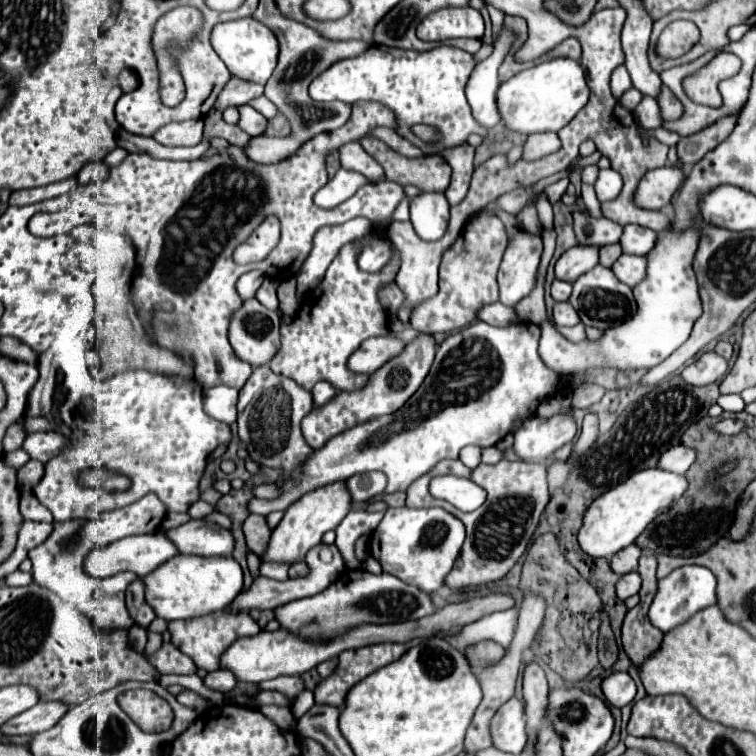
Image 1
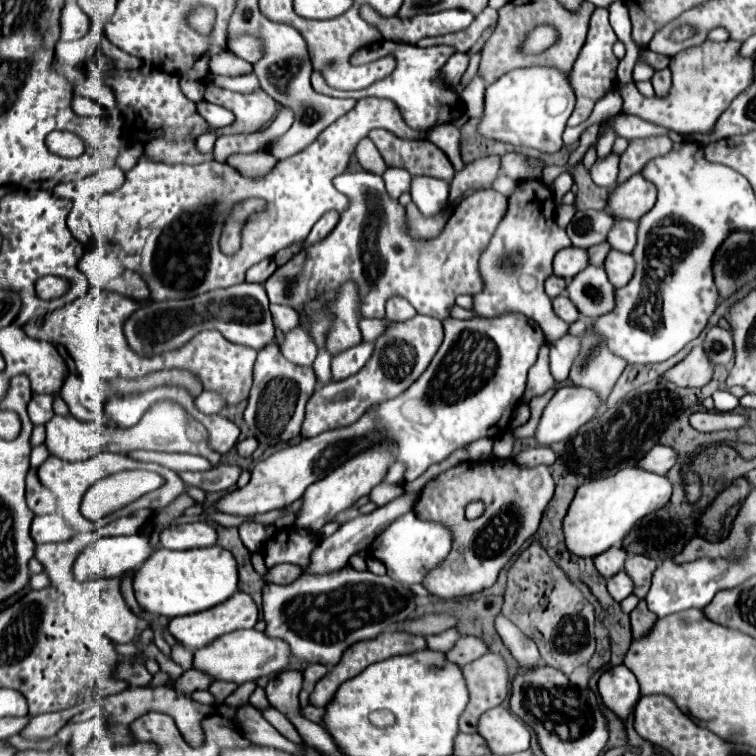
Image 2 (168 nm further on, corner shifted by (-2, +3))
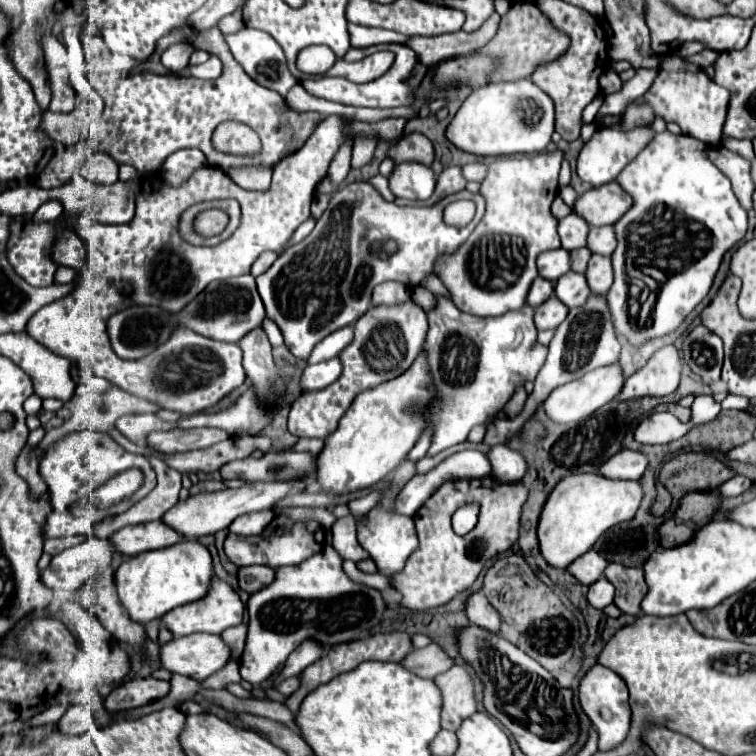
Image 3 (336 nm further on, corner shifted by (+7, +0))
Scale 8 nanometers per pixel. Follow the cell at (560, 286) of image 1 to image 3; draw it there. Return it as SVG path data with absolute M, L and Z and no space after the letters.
M537 277L529 289L529 297L527 297L527 305L531 307L539 307L539 303L543 303L545 299L549 299L553 295L553 283L543 279L543 277Z

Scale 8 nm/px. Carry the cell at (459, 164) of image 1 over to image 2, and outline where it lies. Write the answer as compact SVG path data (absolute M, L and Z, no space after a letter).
M454 124L437 126L428 131L427 137L450 158L450 162L454 164L454 170L462 170L464 162L460 160L460 148L458 148L458 144L460 144L460 132L458 132L458 128Z

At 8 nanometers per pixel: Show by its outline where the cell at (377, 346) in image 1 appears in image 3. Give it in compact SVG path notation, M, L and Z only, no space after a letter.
M337 357L317 363L317 365L307 365L303 371L303 377L301 377L301 387L303 387L303 391L325 389L331 383L335 383L341 377L341 373L343 373L343 365Z

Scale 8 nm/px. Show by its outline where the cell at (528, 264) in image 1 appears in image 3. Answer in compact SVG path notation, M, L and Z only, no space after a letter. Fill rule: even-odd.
M551 151L535 157L497 157L489 163L491 171L479 191L487 201L485 217L467 243L447 259L447 267L443 267L441 281L461 311L477 317L497 317L527 305L529 287L539 275L535 265L539 253L561 247L557 219L551 213L561 161L561 151ZM501 239L513 241L509 247L491 247Z

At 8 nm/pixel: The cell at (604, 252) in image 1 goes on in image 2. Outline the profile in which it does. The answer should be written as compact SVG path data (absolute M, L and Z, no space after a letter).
M608 242L596 244L596 246L588 248L588 262L592 266L602 266L604 260L606 260L606 256L608 256L608 252L610 252L610 244Z

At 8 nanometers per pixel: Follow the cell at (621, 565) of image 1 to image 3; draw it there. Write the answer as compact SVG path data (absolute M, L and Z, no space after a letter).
M591 549L587 551L587 555L581 555L579 559L575 559L567 569L583 585L593 585L599 577L603 577L605 567L607 567L607 559L603 559L595 549Z

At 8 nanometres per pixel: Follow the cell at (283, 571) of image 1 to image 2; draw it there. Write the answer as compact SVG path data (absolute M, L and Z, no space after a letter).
M278 528L264 544L264 562L268 568L290 562L306 570L316 544L320 544L318 534L304 536L304 532L296 532L296 528Z

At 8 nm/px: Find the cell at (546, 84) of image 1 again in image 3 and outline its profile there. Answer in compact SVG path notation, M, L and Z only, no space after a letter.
M531 79L499 81L473 89L447 127L447 137L455 147L475 155L515 155L539 153L551 143L555 131L553 99Z

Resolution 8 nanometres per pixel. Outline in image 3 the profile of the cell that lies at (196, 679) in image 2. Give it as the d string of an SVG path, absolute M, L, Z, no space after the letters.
M153 677L133 679L133 681L123 683L121 687L113 689L113 693L103 701L103 705L109 713L119 713L125 709L143 707L157 699L163 699L169 695L169 691L171 691L169 681L159 681Z

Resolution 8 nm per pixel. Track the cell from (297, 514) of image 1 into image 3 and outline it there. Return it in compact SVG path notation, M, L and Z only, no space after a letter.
M423 355L411 365L409 371L393 381L381 383L371 391L363 391L355 397L349 411L339 421L337 431L327 437L327 447L317 459L317 485L325 495L347 495L377 485L389 475L409 453L419 439L425 421L421 415L405 413L407 405L423 407L433 399L433 387Z

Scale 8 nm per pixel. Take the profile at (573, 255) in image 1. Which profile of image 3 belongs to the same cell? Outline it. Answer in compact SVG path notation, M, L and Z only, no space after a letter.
M565 249L545 251L537 259L537 269L543 279L557 281L561 275L565 275L571 269L571 255Z

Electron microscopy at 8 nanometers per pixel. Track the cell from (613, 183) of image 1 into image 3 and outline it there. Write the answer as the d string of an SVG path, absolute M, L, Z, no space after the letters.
M619 125L615 127L601 127L593 133L591 141L583 145L579 157L577 157L577 175L581 177L581 181L589 183L591 187L599 187L605 183L611 183L617 179L619 171L639 155L639 151L645 149L645 145L655 137L655 133L649 127L639 127L633 129L629 133L621 131Z

